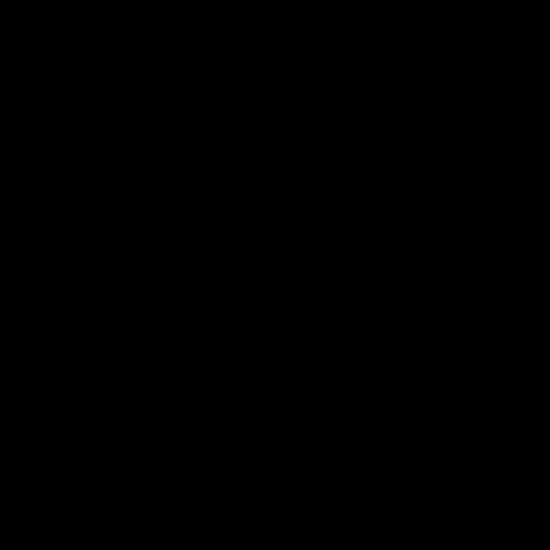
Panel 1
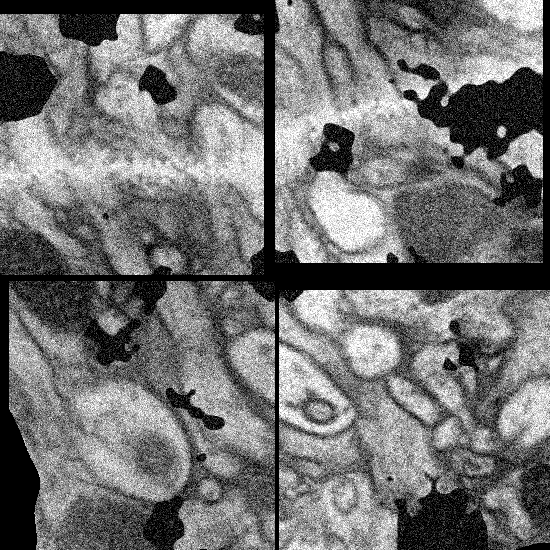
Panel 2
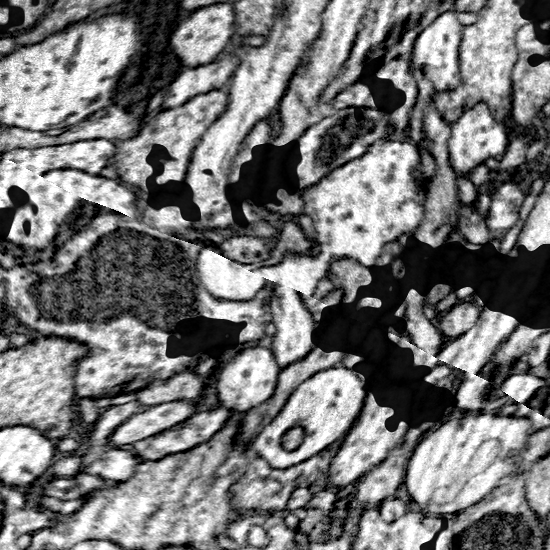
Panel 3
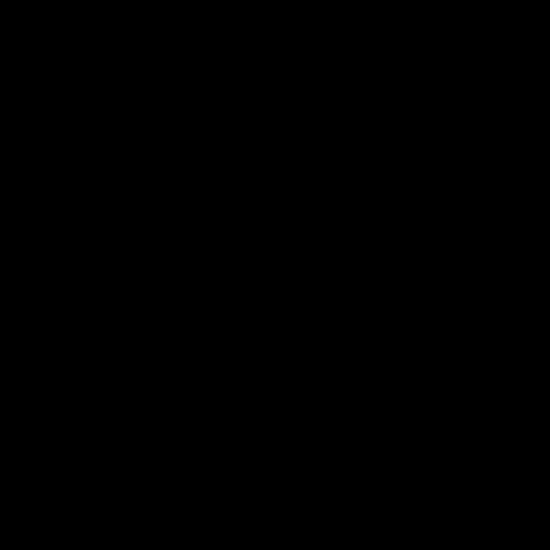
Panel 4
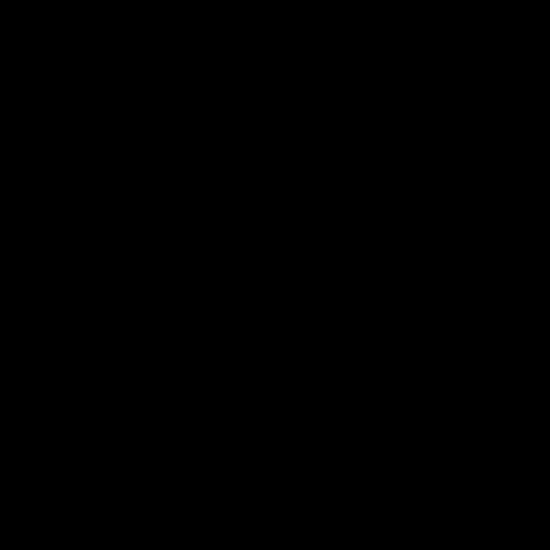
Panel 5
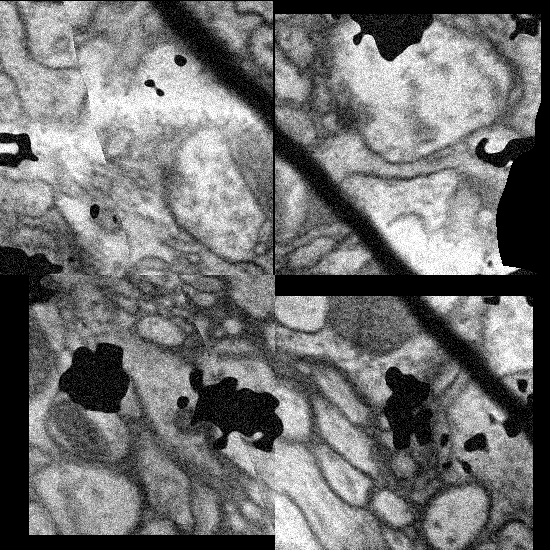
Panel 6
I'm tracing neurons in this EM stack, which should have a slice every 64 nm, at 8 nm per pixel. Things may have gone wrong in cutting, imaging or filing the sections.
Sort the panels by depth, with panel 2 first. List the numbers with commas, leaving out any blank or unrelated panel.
2, 3, 6

